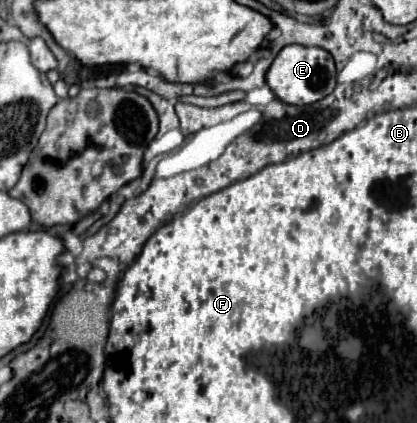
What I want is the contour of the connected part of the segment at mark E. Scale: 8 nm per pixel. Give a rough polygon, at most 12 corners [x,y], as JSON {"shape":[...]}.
{"shape":[[288,45],[266,83],[290,105],[310,105],[336,87],[322,47]]}

